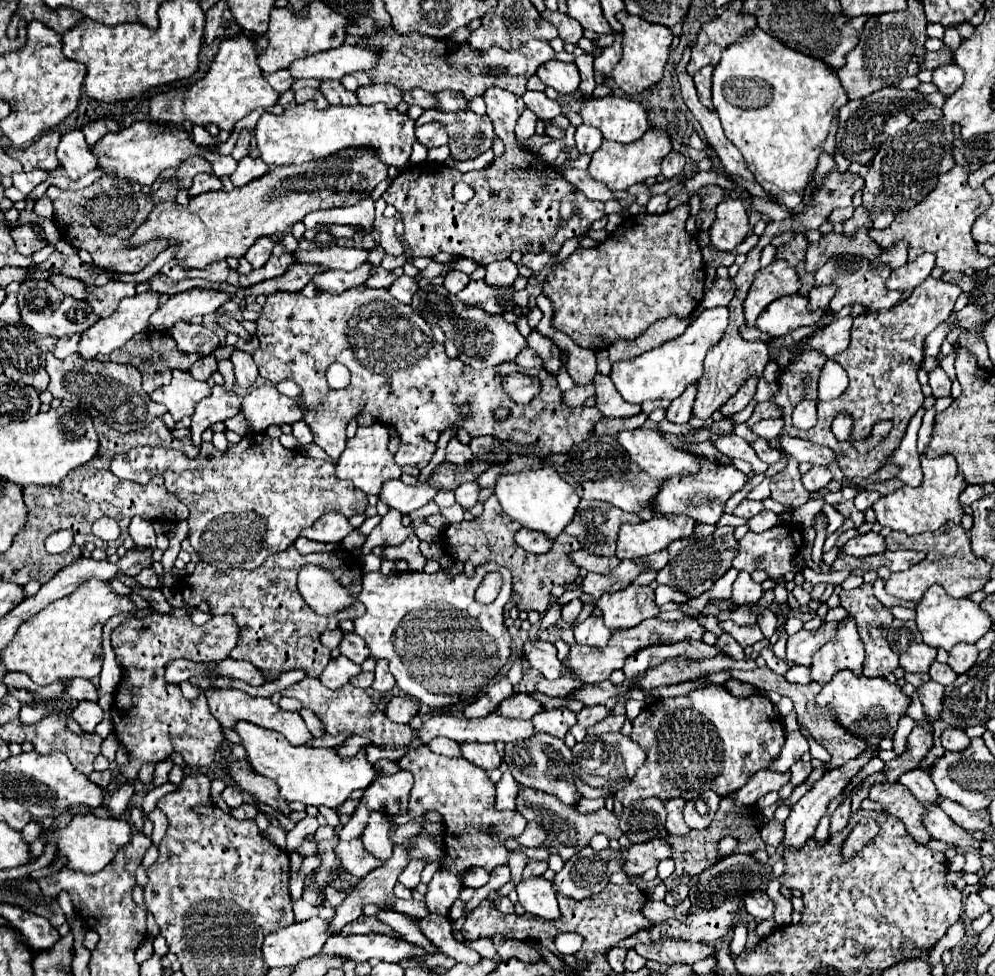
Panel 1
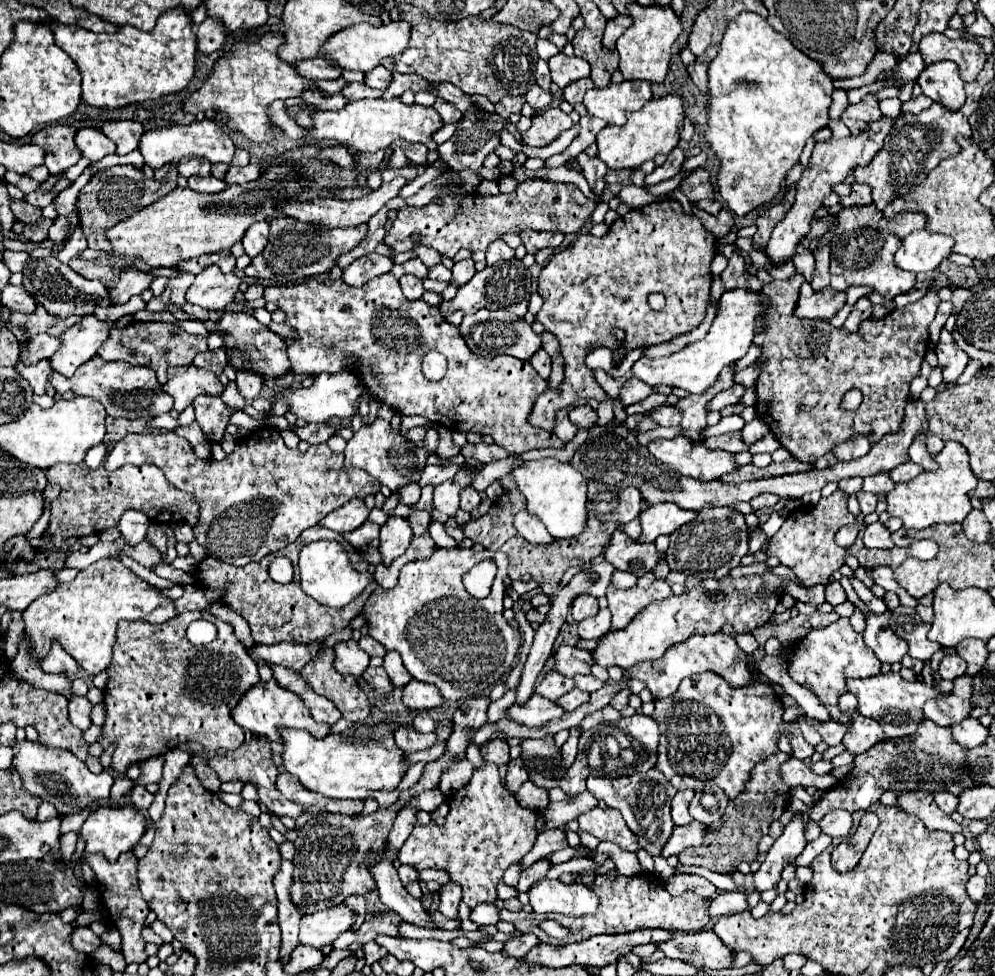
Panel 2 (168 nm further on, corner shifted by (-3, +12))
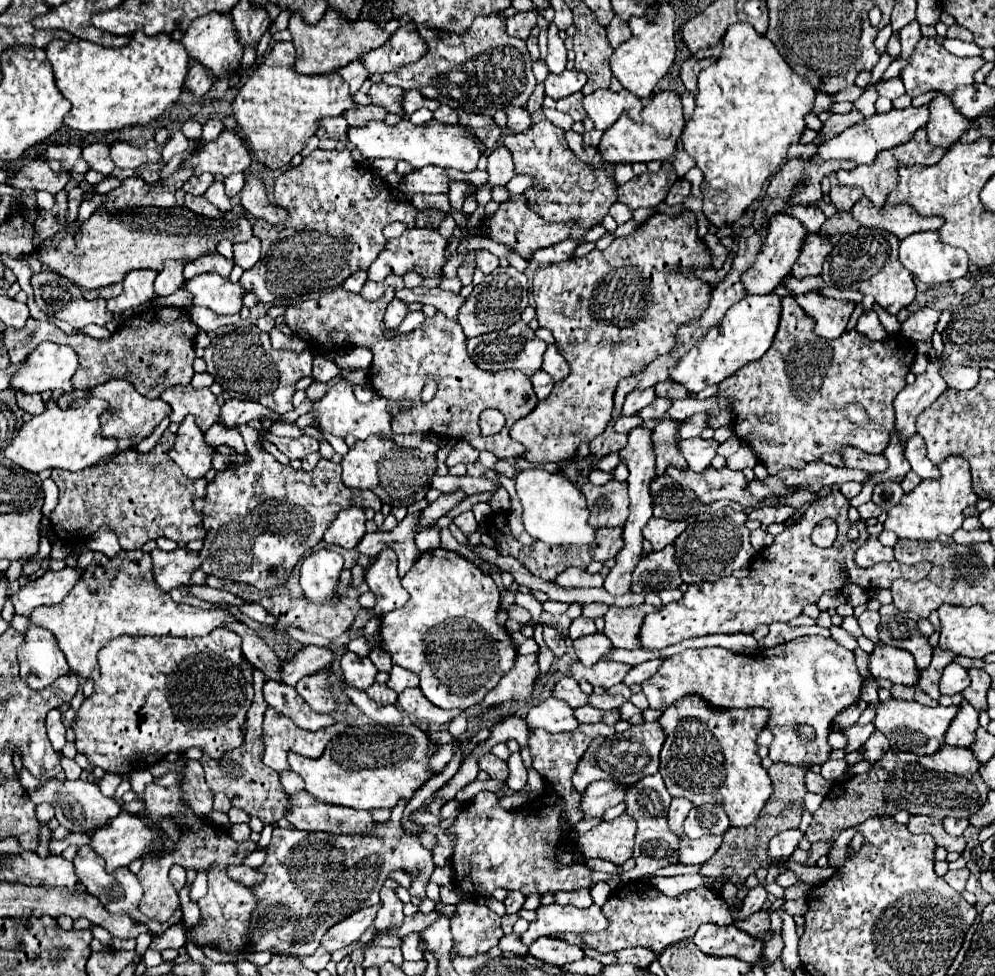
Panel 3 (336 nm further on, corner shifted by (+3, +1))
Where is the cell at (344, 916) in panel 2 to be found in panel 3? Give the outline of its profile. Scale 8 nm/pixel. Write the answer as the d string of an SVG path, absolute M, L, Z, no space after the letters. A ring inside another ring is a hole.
M372 905L372 907L360 909L354 915L342 919L338 925L330 927L328 933L322 939L322 947L332 953L336 949L342 949L342 947L348 947L348 945L360 941L364 931L372 925L378 909L380 909L380 905Z

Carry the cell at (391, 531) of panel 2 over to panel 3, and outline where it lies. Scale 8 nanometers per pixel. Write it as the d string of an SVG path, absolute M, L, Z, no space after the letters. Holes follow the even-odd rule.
M384 549L366 573L366 583L370 591L376 595L376 617L382 617L382 613L390 613L408 601L408 593L400 585L396 565L396 553L392 549Z

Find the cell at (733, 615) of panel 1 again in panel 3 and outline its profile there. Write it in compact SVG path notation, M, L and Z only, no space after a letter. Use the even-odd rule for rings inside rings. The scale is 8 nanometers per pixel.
M642 603L638 607L610 607L606 613L606 627L604 635L612 641L614 647L622 649L640 649L638 633L642 627L642 621L648 613L652 613L654 607L648 603Z

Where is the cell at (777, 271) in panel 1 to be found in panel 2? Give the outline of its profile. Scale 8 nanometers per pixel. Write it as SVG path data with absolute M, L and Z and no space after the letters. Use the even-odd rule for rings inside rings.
M936 270L936 276L928 288L928 292L904 308L894 308L890 314L886 314L880 320L870 318L868 322L862 322L856 334L846 332L844 328L834 328L824 320L800 320L792 314L798 290L804 282L804 274L794 274L786 280L772 280L770 284L764 284L760 292L768 302L772 302L772 310L768 310L768 326L756 334L754 344L762 346L762 356L758 362L764 362L764 370L760 372L760 378L756 382L756 416L770 426L770 430L776 434L776 438L782 442L782 446L800 462L814 464L816 458L830 452L830 446L838 442L848 442L856 434L862 434L868 438L870 444L880 442L884 434L892 434L900 430L900 422L904 420L904 406L908 404L910 394L910 382L920 376L920 364L928 350L928 326L934 320L936 308L938 308L938 292L940 288L950 286L948 278ZM858 388L864 396L860 408L856 412L842 412L838 408L844 392Z

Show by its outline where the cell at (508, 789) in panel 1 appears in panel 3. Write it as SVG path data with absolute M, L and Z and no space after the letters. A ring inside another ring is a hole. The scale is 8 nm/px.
M512 753L508 759L508 769L510 769L510 777L506 781L506 785L512 791L520 791L526 785L526 767L522 763L520 753Z

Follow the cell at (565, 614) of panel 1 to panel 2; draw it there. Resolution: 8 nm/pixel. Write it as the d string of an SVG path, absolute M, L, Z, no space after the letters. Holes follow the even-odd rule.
M580 594L574 602L572 602L572 618L576 622L580 622L582 618L594 616L598 612L598 602L594 596L590 594Z

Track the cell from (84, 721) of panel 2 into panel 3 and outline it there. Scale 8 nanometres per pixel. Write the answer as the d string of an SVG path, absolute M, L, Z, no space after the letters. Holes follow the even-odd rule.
M52 709L46 717L46 729L48 729L48 739L54 747L54 751L60 751L66 743L66 727L60 721L62 713L58 709Z

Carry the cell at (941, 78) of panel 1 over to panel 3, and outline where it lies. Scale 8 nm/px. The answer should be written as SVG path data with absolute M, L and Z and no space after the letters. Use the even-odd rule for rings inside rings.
M944 93L932 99L930 119L926 125L930 145L950 149L966 129L968 129L968 119L964 121L964 117L958 113L958 109L954 109L954 105Z

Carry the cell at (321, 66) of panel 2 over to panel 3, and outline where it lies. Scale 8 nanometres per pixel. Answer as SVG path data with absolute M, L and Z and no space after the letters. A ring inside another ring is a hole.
M352 61L352 63L348 63L346 67L342 67L342 69L338 69L338 71L340 71L342 79L350 85L350 91L352 91L352 93L356 93L356 91L360 89L360 85L370 77L370 73L368 73L368 69L362 65L362 61Z

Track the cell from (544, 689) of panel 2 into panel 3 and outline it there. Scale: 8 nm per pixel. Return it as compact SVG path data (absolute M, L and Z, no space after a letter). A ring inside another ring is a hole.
M564 677L554 685L552 695L556 699L566 701L570 707L584 707L588 703L588 695L580 689L578 681L574 681L572 677Z

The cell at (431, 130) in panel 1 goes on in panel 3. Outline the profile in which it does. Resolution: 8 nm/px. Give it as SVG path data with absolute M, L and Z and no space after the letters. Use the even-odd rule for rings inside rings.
M440 105L440 107L434 111L434 119L442 121L442 123L450 123L450 125L456 125L456 123L458 123L456 109L452 109L452 107L448 107L448 105Z

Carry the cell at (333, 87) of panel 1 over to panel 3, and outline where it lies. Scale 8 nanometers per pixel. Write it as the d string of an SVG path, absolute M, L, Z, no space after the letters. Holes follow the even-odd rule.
M360 105L360 107L352 109L350 113L346 111L344 117L350 125L366 125L368 121L374 121L374 119L382 121L386 117L386 111L378 105Z

